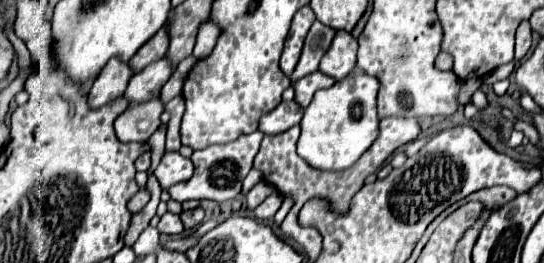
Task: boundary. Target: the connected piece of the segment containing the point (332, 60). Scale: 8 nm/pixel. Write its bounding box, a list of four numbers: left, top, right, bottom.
[320,32,358,80]

